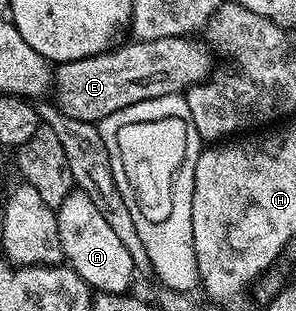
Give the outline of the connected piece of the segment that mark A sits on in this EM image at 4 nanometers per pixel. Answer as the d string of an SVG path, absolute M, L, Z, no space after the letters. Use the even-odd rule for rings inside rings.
M74 189L56 210L57 230L60 246L63 247L64 260L70 268L90 285L96 292L126 293L135 278L136 269L127 247L123 247L107 219L99 211L91 197L85 192Z

